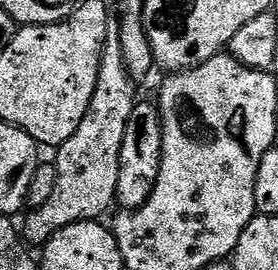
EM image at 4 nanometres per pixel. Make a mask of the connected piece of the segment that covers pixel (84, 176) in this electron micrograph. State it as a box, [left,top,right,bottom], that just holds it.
[21,23,137,246]

